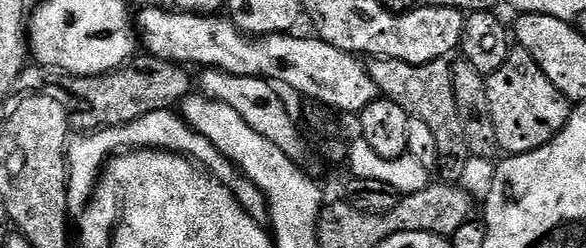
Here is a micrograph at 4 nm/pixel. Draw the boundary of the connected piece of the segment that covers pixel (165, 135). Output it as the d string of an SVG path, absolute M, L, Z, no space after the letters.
M177 111L153 112L147 116L136 118L130 124L120 124L116 128L104 128L90 135L94 136L78 136L75 140L73 137L68 144L66 197L68 198L71 213L81 213L90 201L90 196L94 192L99 175L105 169L106 161L111 156L121 153L123 150L153 148L190 157L191 160L205 168L210 175L215 176L237 198L240 206L246 208L246 213L257 224L266 226L270 223L270 207L260 190L260 186L256 186L256 182L249 180L242 173L242 169L236 167L231 160L224 158L224 154L220 154L220 150L216 150L216 146L212 146L209 138L197 132L195 128L191 128Z

